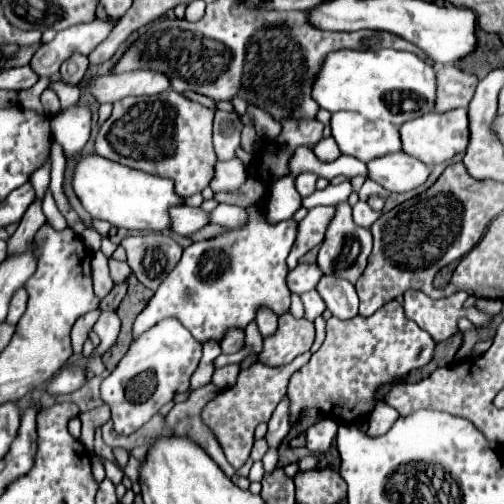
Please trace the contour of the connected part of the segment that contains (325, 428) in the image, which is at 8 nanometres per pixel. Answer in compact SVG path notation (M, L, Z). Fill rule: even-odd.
M320 419L316 425L308 429L306 447L310 453L328 453L338 433L338 423L334 419Z

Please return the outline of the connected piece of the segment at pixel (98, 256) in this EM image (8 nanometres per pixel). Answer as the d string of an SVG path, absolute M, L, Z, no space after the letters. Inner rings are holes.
M96 251L94 253L94 259L92 259L92 277L94 277L94 289L100 297L104 297L110 289L112 289L112 279L108 275L108 257L102 253L102 251Z

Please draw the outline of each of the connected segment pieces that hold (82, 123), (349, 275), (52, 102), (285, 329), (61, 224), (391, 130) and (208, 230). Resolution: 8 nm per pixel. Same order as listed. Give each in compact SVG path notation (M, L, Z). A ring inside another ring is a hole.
M82 105L68 107L58 117L50 119L50 127L54 141L64 147L64 153L76 155L90 137L90 111Z
M340 203L336 207L336 215L326 231L326 237L324 237L324 243L320 247L320 253L318 253L318 267L324 275L336 275L336 277L342 277L342 279L348 279L350 283L356 283L358 277L362 275L362 271L366 269L366 259L372 251L372 235L370 231L358 227L354 221L352 221L352 207L350 203Z
M46 89L46 91L43 91L40 99L44 111L48 111L48 114L54 114L60 110L60 101L54 91L48 91L48 89Z
M290 313L282 315L278 321L278 331L264 339L264 349L258 355L260 363L266 365L286 365L298 355L306 353L314 341L314 325L310 321L294 319Z
M50 189L47 190L43 202L42 210L48 223L50 223L56 230L61 231L68 227L66 219L58 210Z
M338 111L330 117L330 129L340 151L364 163L402 151L398 129L388 121L368 121L360 113Z
M206 225L206 227L202 227L200 231L188 235L188 239L192 239L192 241L202 241L202 239L214 237L214 235L218 235L218 233L224 233L224 227L220 227L220 225Z

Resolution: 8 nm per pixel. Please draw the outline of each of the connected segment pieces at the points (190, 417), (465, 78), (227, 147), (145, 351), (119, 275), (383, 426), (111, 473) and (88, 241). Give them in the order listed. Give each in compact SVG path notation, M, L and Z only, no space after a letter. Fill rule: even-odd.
M212 383L192 391L192 395L184 403L174 405L174 409L166 415L166 423L174 431L174 435L186 435L186 437L194 439L196 443L200 443L200 447L204 447L208 451L208 455L220 465L220 469L228 477L232 477L236 471L226 461L218 439L212 437L212 433L208 431L208 427L200 419L200 411L204 409L204 405L208 401L212 401L218 393L220 393L220 389L216 385L212 385ZM208 437L212 437L212 439L208 439Z
M452 65L436 67L438 71L438 93L436 93L436 113L446 113L456 107L468 107L478 79Z
M216 111L214 117L214 151L220 161L232 159L236 147L240 145L242 121L236 113Z
M164 319L136 339L116 369L102 381L100 397L112 411L116 433L130 435L150 421L174 395L188 391L190 377L202 357L202 345L178 319Z
M110 257L110 275L112 275L112 279L114 279L114 283L120 283L120 281L124 281L124 279L128 279L130 277L130 267L126 265L126 263L122 263L122 261L116 261L116 259L112 259Z
M378 403L376 409L372 411L370 419L368 419L368 431L366 431L366 435L368 437L380 437L380 435L384 435L394 425L394 421L398 417L400 415L398 415L396 409L392 409L390 405Z
M102 459L102 461L104 461L104 467L106 467L106 477L110 477L110 479L114 481L114 485L122 483L122 477L124 477L122 469L120 469L118 465L114 465L114 463L110 463L110 461L106 461L106 459Z
M87 228L80 236L84 241L84 245L91 251L100 249L102 237L97 231Z

